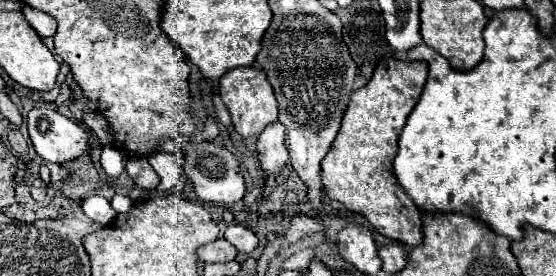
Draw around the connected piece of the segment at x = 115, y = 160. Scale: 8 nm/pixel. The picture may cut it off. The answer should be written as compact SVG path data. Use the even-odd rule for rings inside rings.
M104 147L100 163L102 163L104 171L108 171L112 177L116 177L118 175L116 171L124 171L124 167L126 167L126 155L116 147Z

